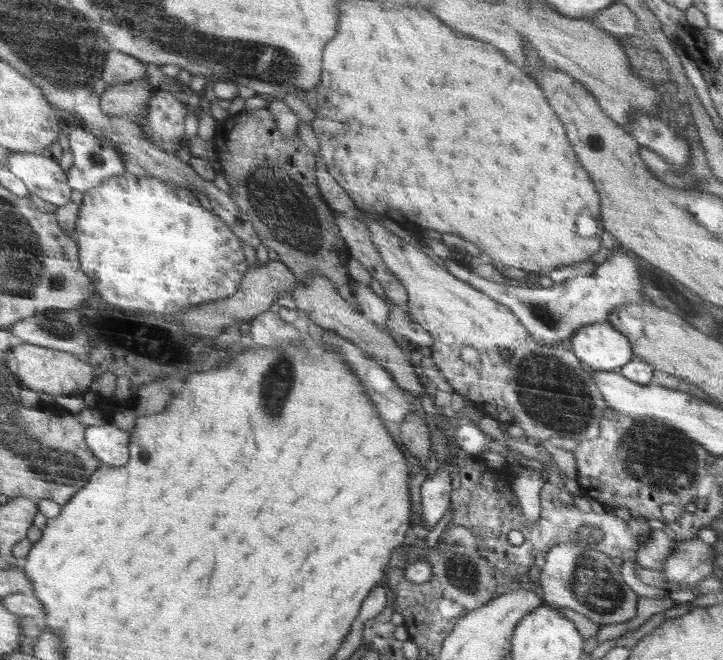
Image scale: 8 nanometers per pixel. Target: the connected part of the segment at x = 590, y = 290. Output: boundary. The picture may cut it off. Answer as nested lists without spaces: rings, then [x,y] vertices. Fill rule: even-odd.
[[[618,245],[611,256],[602,264],[596,265],[594,272],[582,277],[573,277],[563,283],[555,283],[550,288],[500,284],[482,278],[454,259],[445,260],[445,264],[458,279],[473,285],[473,288],[481,289],[486,296],[493,297],[500,304],[510,308],[538,343],[551,345],[558,341],[569,343],[571,336],[582,327],[607,322],[614,308],[646,302],[641,266],[636,258],[638,256],[634,252]]]

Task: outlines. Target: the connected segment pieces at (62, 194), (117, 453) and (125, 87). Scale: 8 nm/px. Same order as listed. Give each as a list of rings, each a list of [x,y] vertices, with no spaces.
[[[12,153],[8,167],[25,180],[31,192],[38,197],[58,207],[72,203],[74,189],[58,160],[41,153]]]
[[[107,421],[105,425],[89,426],[86,440],[106,465],[122,467],[130,463],[133,431],[123,430]]]
[[[148,78],[111,85],[104,92],[101,105],[110,116],[127,116],[135,123],[145,125],[155,93]]]

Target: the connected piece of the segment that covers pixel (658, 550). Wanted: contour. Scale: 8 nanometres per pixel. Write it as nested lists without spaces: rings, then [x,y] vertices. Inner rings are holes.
[[[652,531],[650,538],[648,545],[639,545],[635,560],[639,567],[662,572],[662,564],[676,545],[676,540],[663,531]]]

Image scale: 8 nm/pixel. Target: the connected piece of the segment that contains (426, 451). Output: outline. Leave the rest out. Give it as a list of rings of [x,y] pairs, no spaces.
[[[408,413],[400,425],[398,425],[399,436],[406,450],[424,466],[428,462],[430,455],[431,430],[426,421],[420,415]]]

